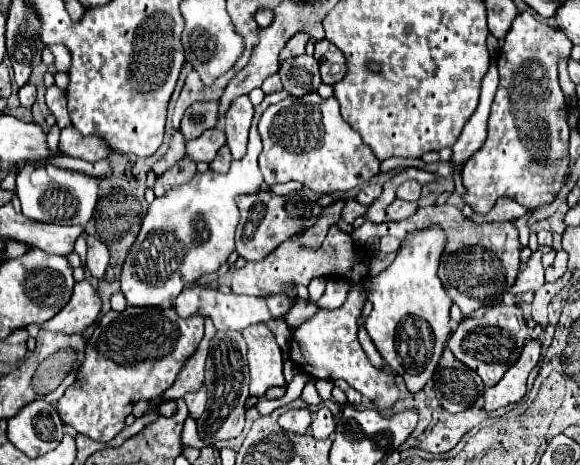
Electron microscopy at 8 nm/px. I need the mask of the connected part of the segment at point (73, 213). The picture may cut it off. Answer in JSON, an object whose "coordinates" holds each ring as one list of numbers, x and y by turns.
{"coordinates":[[28,163,18,171,16,177,16,191,22,203,22,213,28,219,42,221,42,223,56,223,56,225,86,225,90,215,96,207,98,195,98,181,80,171,58,169,54,165,34,165]]}

